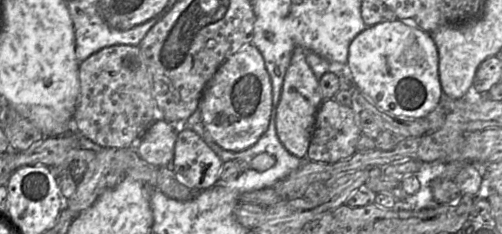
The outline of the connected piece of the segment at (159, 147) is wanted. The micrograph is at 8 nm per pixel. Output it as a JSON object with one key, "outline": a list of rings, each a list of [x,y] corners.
{"outline":[[[157,119],[150,124],[133,147],[147,163],[170,167],[174,157],[178,126],[164,119]]]}

